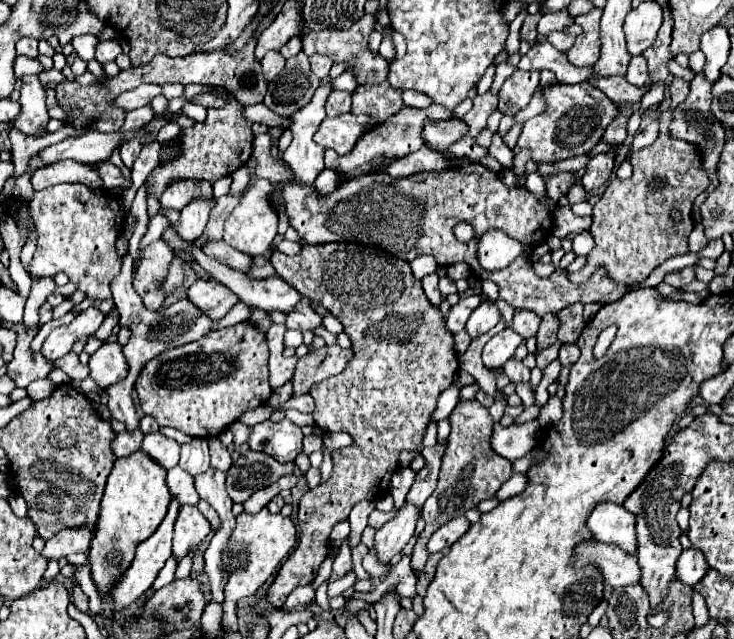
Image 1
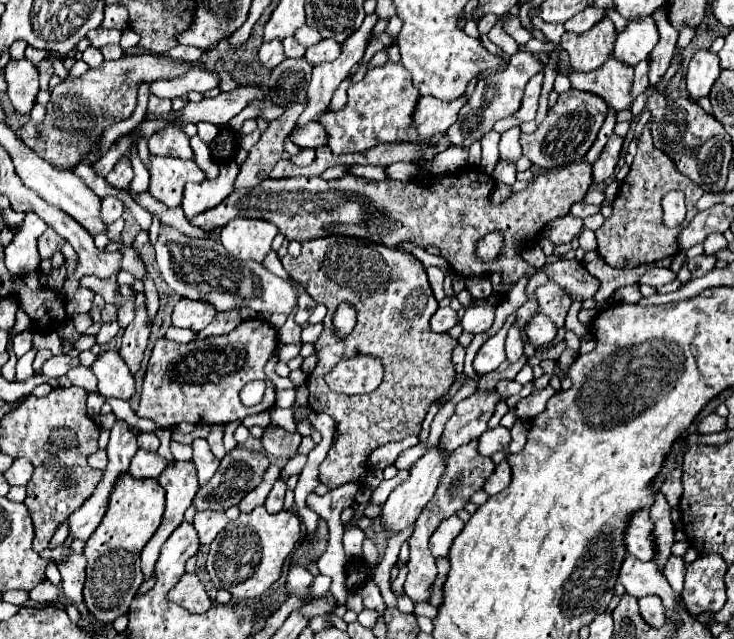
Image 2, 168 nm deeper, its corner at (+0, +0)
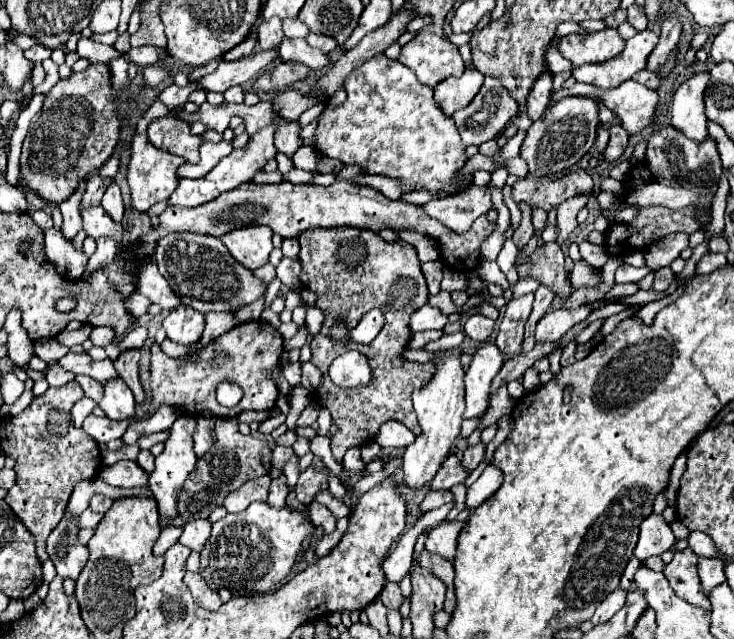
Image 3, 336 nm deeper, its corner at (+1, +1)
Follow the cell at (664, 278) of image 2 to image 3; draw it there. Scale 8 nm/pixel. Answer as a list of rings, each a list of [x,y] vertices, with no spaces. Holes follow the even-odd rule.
[[[620,266],[616,270],[616,282],[624,284],[624,282],[640,282],[642,278],[646,278],[652,270],[650,268],[632,268],[632,266]]]

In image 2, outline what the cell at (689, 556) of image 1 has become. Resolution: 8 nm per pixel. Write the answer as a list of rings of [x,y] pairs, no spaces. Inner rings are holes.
[[[669,557],[669,561],[665,563],[663,571],[665,579],[669,581],[669,585],[673,587],[675,593],[681,593],[683,591],[683,577],[685,577],[685,565],[683,565],[683,559],[681,557]]]

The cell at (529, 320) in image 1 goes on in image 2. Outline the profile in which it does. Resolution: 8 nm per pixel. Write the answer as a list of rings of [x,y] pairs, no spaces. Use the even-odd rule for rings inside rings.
[[[539,313],[531,319],[529,329],[527,329],[527,337],[535,349],[549,345],[555,339],[555,335],[557,335],[557,327],[553,325],[553,321],[549,321],[549,317]]]

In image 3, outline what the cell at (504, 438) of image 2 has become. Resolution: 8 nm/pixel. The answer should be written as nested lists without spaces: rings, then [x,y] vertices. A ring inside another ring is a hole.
[[[478,442],[478,444],[474,444],[474,446],[468,446],[468,450],[466,450],[464,456],[462,456],[464,468],[468,468],[468,472],[472,472],[472,470],[482,462],[484,452],[486,452],[486,444],[484,444],[484,442]]]

